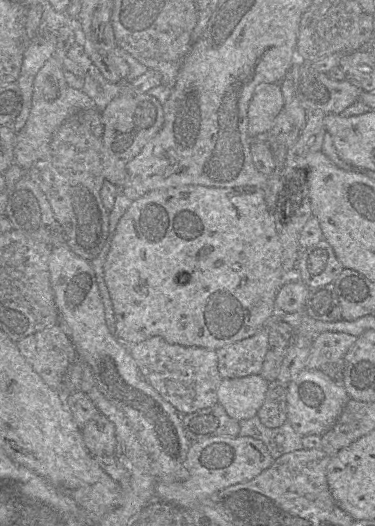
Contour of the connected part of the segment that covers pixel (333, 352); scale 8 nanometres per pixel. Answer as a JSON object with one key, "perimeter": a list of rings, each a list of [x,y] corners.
{"perimeter":[[[342,332],[320,333],[312,342],[305,368],[323,372],[334,382],[342,384],[345,356],[356,339]]]}

